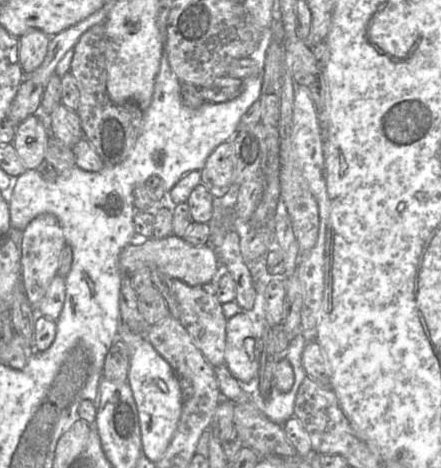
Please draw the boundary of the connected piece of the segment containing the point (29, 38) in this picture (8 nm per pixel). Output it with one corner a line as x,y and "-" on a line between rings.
38,29
30,30
19,38
19,61
25,75
42,64
49,42
50,36

